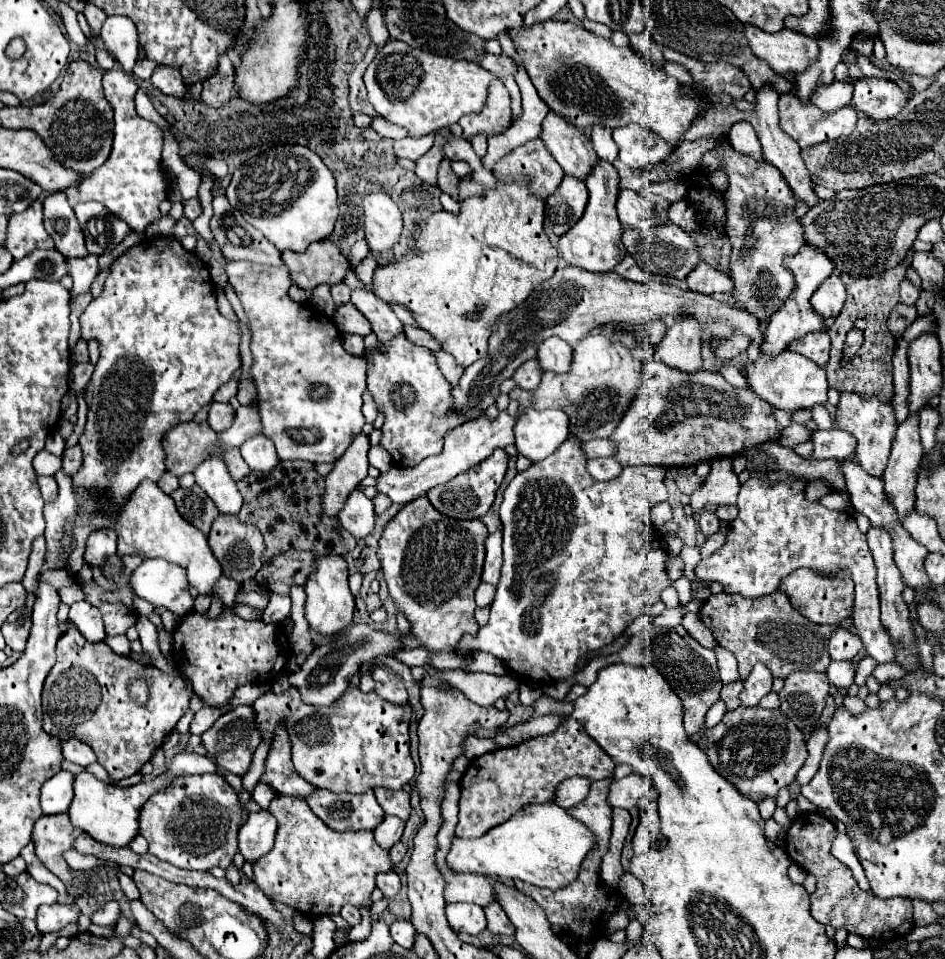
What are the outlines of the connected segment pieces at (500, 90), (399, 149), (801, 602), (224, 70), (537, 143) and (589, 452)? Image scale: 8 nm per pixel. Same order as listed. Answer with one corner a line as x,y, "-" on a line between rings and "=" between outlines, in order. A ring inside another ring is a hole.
495,77
495,81
489,85
485,109
481,113
465,115
459,125
463,127
465,139
471,139
475,133
497,135
511,125
511,97
501,77
=
429,133
421,139
411,139
411,137
403,137
403,139
397,139
393,143
393,151
397,157
405,157
405,159
411,159
411,161
417,161
423,153
427,153
431,147
433,147
433,139
435,135
=
799,569
781,581
779,591
783,591
791,605
809,621
825,623
825,625
841,625
843,619
849,617
853,605
853,581
847,573
839,573
837,577
823,577
809,569
=
221,55
217,73
203,83
203,103
211,107
227,105
235,87
235,69
227,55
=
539,137
527,141
519,149
505,155
501,161
495,163
493,171
503,179
515,179
521,177
521,173
533,177
531,189
541,199
547,199
553,191
557,191
565,177
563,169
547,153
545,143
=
593,439
589,443
583,443
583,449
585,449
585,457
591,459
591,457
605,457
605,455
613,455
613,445
607,441
607,439

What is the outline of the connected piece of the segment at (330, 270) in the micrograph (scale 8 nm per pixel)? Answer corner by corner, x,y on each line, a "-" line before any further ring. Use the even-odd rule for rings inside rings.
327,239
309,245
303,253
281,251
281,259
289,267
291,281
305,291
313,291
323,283
341,283
345,271
351,267
339,247

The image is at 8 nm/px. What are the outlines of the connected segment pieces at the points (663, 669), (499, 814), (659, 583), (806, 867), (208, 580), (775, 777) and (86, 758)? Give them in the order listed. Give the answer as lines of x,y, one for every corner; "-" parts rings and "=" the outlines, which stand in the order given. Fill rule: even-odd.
681,625
657,631
645,649
651,663
657,667
657,671
665,677
665,681
671,685
671,689
679,695
685,707
685,731
689,737
697,735
705,723
707,709
719,699
719,691
723,687
721,679
717,677
717,657
713,649
707,649
699,645
=
565,719
553,733
541,739
527,739
517,747
499,749
471,761
461,779
457,837
479,837
485,829
507,821
529,803
551,801
561,781
585,775
589,779
613,777
615,761
585,733
575,719
=
567,439
547,459
533,463
527,471
517,473
513,477
513,481
507,485
507,489
503,493
503,503
499,509
499,517
503,523
503,529
501,529
503,531
503,569
501,569
501,579
497,585
495,599
491,603
491,617
489,617
489,623
485,627
481,627
475,637
469,637
469,639
467,639
467,635
461,637
461,641
463,641
461,649
467,649
467,645
469,645
469,651
487,651
487,653
495,655
499,661
503,661
511,671
525,673
535,683
571,681
571,677
575,677
579,671
579,661
587,659
591,651
599,651
605,645
609,645
613,639
617,639
635,617
647,613
647,609
661,599
661,591
669,585
669,577
665,573
667,551
663,549
657,535
651,533
651,537
649,537
649,527
647,527
647,525
651,525
649,523
649,509
653,505
669,499
663,477
665,477
663,467
643,465
643,467
627,467
613,481
599,483
587,475
581,443
575,439
=
799,813
785,837
785,851
805,871
817,879
817,889
811,897
811,913
823,925
847,925
847,933
855,933
867,941
895,941
913,929
913,903
909,899
879,899
863,891
851,869
831,855
835,823
821,813
-
857,925
857,927
849,927
=
143,481
133,491
133,495
129,497
129,501
123,507
123,511
119,509
116,519
107,519
103,515
93,513
93,523
91,525
73,529
73,534
77,537
77,547
71,553
66,567
73,575
77,575
84,565
83,555
90,533
100,527
108,527
117,531
117,537
119,537
117,549
119,549
121,555
139,555
141,559
163,557
163,559
167,559
167,561
171,561
175,565
181,565
187,571
189,585
195,587
199,591
199,595
211,595
215,583
223,575
219,561
211,553
207,537
199,529
189,525
177,513
173,499
169,495
165,495
157,487
157,483
153,483
153,481
=
741,705
727,711
713,729
707,729
699,737
697,745
707,753
713,769
755,803
761,803
765,797
777,797
779,789
789,787
809,757
803,733
781,709
=
69,739
69,741
63,743
63,757
65,757
67,761
71,761
71,763
77,763
77,765
85,767
85,769
87,769
89,765
97,763
97,757
95,757
93,749
91,749
87,743
73,741
73,739

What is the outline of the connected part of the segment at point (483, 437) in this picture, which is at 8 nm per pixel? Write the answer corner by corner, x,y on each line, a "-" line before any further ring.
507,411
505,413
499,413
499,417
491,423
487,417
481,417
477,421
471,421
471,423
463,423
455,429
451,429
447,435
445,435
445,449
441,455
435,455
435,457
427,457
425,461
421,461
419,465
415,467
409,467
409,469
401,469
401,467
391,467
389,473
385,475
379,475
379,483
377,483
377,489
387,495
393,503
409,503
417,497
423,497
429,489
437,487
437,485
443,485
447,481
451,481
453,477
457,477
459,473
471,469
473,465
481,463
485,457
489,457
493,453
493,449
497,447
505,447
509,443
513,443
513,425
515,425
517,417
511,417

